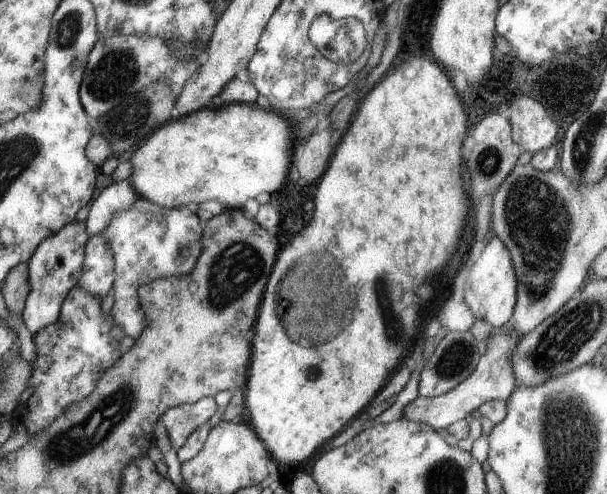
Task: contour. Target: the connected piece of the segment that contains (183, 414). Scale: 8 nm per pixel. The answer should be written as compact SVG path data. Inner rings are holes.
M206 396L193 404L182 403L168 408L159 421L167 429L170 443L177 451L186 443L188 436L208 421L218 409L214 398Z

